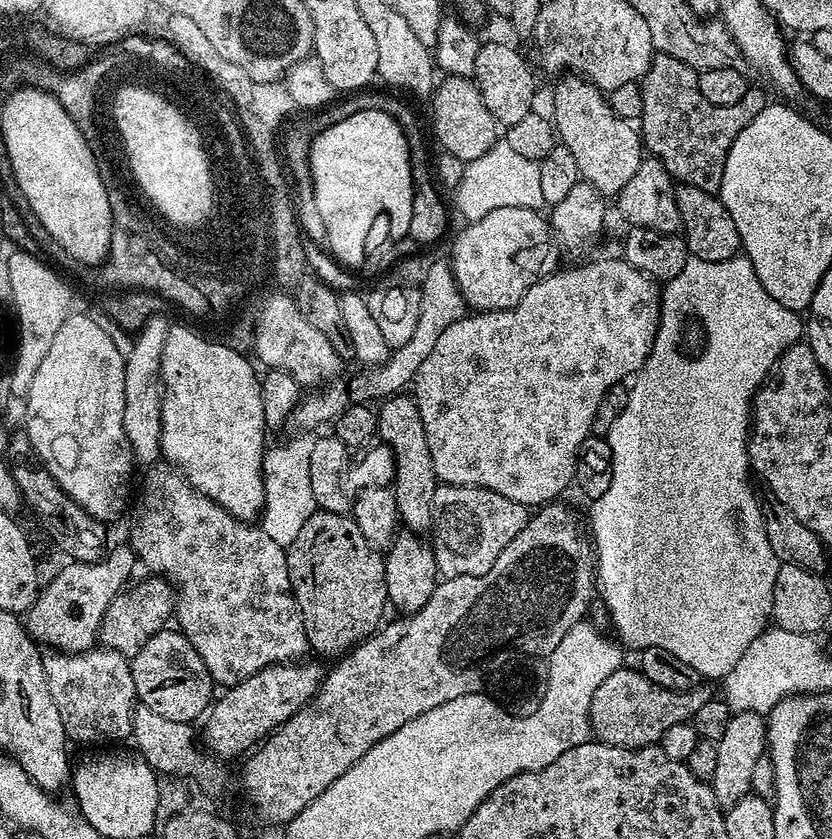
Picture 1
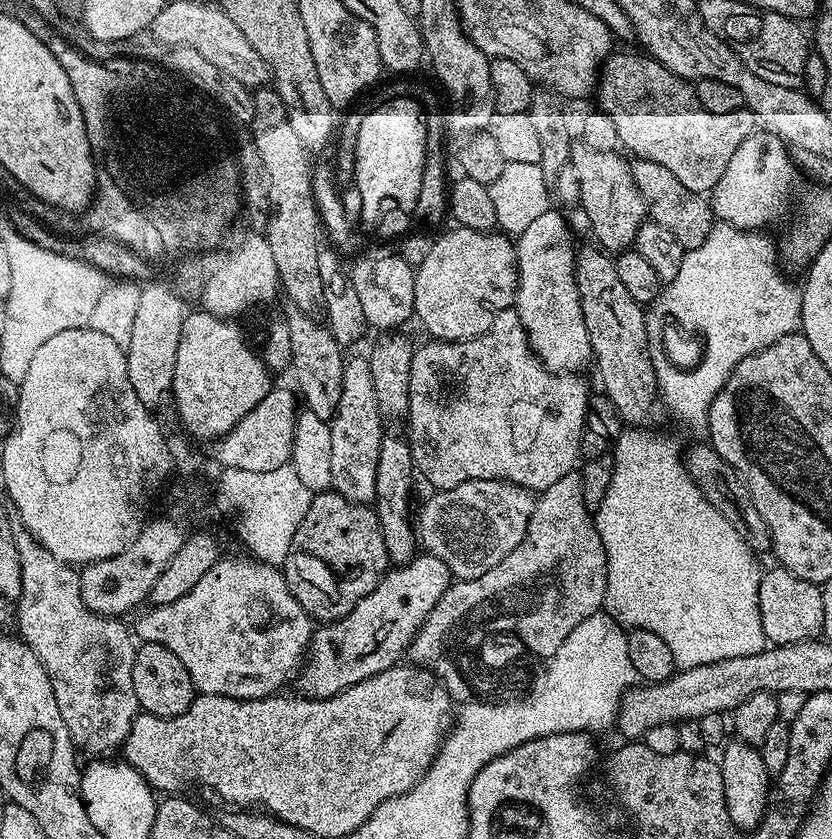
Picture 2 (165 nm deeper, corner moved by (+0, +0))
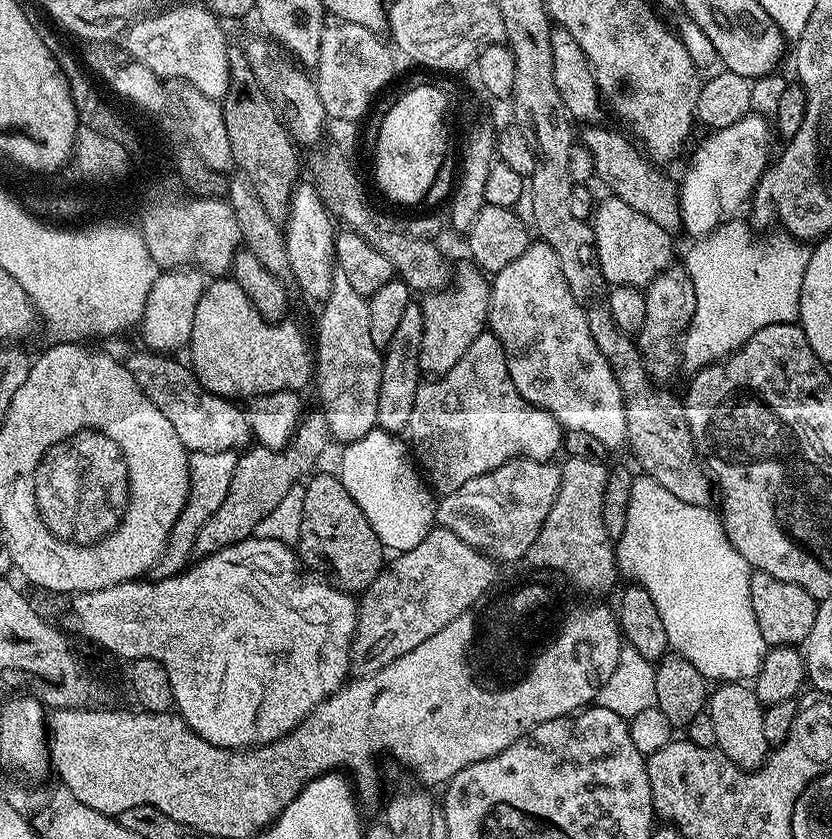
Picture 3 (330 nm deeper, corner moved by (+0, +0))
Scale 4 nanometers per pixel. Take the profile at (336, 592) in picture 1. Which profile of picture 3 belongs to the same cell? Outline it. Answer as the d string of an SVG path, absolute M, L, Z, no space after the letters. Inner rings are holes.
M313 475L303 485L299 559L307 567L309 564L312 568L321 568L322 571L328 572L327 583L339 592L363 593L364 589L374 582L380 569L385 567L386 549L380 543L378 534L374 534L374 526L366 522L366 514L358 510L358 502L354 502L354 498L346 494L346 486L342 486L339 475L320 475Z

